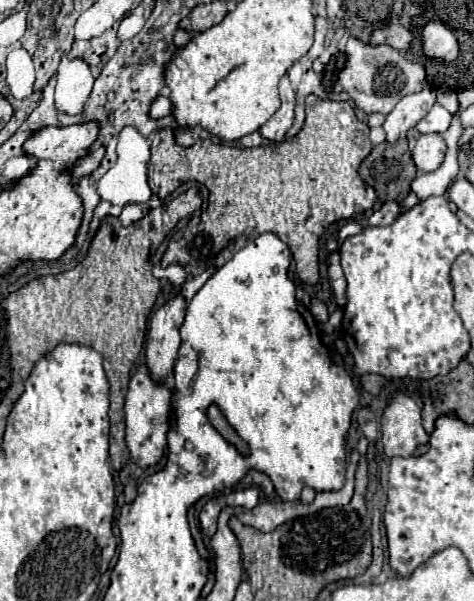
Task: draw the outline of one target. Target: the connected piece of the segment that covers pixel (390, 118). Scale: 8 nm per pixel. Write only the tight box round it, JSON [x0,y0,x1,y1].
[383,87,435,143]

